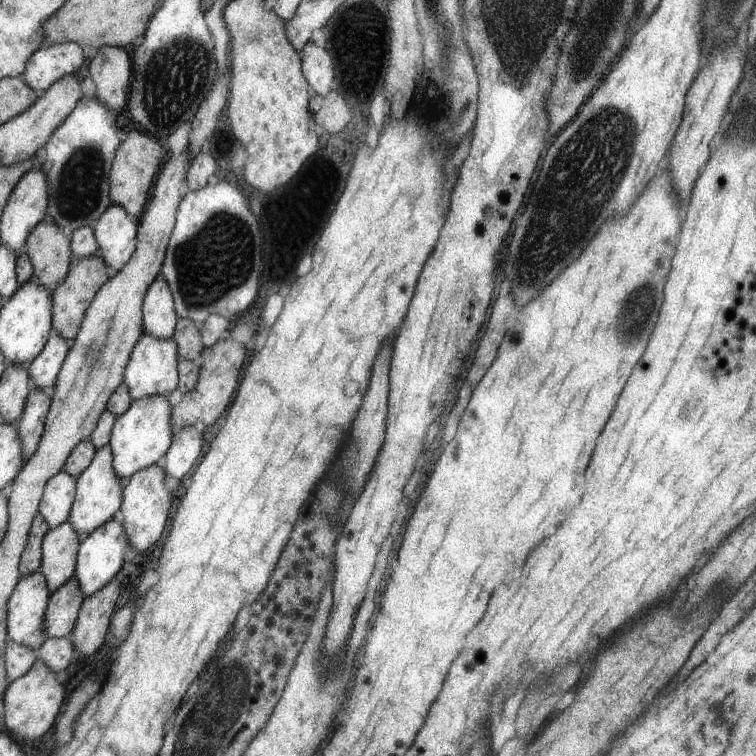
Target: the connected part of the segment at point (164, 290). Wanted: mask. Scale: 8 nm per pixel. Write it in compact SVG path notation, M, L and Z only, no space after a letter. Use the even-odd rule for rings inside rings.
M160 274L143 300L144 333L159 339L172 338L179 319L174 293Z

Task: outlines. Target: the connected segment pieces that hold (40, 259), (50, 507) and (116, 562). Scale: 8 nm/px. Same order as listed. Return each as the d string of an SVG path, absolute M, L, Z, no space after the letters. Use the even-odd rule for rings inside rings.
M46 218L27 236L26 246L35 278L52 293L71 268L70 238L58 223Z
M64 470L46 484L42 502L39 504L39 514L47 520L50 529L59 527L70 518L76 487L77 480Z
M114 518L104 523L102 527L95 528L86 535L84 542L80 543L79 564L75 577L79 581L85 596L90 596L106 584L110 583L112 576L116 576L124 564L124 550L128 546L126 542L126 531L120 518Z

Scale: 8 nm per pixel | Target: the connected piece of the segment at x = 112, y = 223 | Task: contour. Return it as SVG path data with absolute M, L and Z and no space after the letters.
M114 203L100 215L98 222L92 224L91 227L94 229L99 246L99 256L102 256L105 263L108 264L111 273L122 270L137 250L138 222L132 218L132 215L124 207Z

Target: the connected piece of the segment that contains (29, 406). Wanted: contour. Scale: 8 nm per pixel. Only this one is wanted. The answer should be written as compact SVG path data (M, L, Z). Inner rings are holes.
M32 386L22 416L16 422L24 444L25 462L35 453L40 442L50 405L51 393L46 389Z

